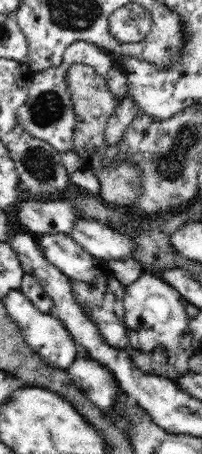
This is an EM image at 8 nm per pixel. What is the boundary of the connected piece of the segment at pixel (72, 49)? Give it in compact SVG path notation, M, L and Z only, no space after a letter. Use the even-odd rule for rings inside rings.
M73 41L72 44L68 45L63 53L62 61L65 65L74 65L74 63L89 65L104 78L112 67L111 58L106 52L85 41Z

